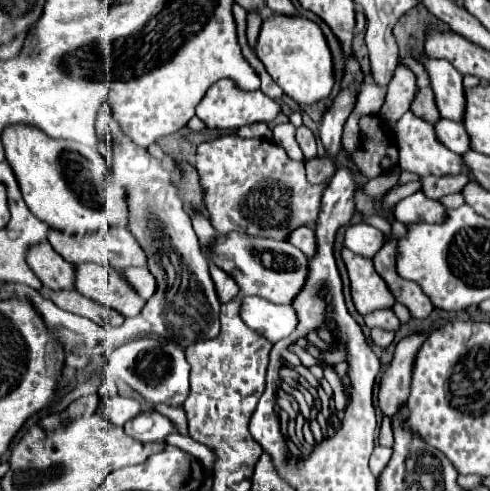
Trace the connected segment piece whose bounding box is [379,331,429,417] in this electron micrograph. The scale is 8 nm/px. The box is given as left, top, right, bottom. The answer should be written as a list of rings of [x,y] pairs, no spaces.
[[[429,331],[409,335],[397,343],[395,357],[379,383],[379,407],[383,415],[393,417],[397,409],[403,405],[403,401],[407,401],[411,387],[411,373],[415,365],[415,353],[421,349],[427,337]]]

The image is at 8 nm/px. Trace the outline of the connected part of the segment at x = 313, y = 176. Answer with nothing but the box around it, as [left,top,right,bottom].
[307,157,335,183]

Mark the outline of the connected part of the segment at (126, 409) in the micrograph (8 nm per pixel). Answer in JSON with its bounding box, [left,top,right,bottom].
[101,397,139,427]

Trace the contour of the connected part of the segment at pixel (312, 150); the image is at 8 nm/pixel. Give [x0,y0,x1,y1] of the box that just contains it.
[295,127,317,159]

